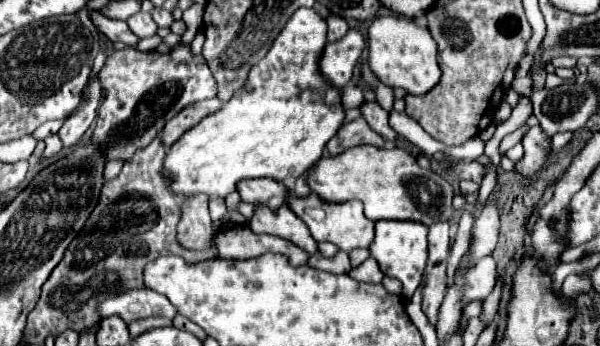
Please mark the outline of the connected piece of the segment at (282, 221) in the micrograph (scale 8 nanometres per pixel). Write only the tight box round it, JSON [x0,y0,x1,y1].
[248,205,318,253]

